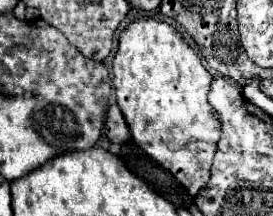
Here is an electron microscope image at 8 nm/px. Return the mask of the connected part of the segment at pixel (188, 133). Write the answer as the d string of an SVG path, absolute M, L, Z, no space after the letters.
M152 16L136 18L120 34L118 52L112 60L112 72L114 72L116 100L130 126L134 142L160 166L170 170L172 176L192 196L196 196L198 190L204 188L206 182L210 180L210 168L212 168L216 146L222 134L222 122L218 112L214 112L208 102L212 76L202 66L194 48L184 40L184 36L174 26Z

